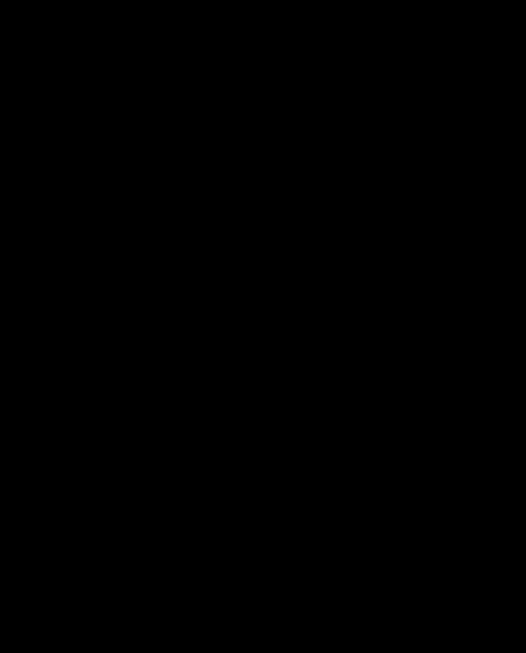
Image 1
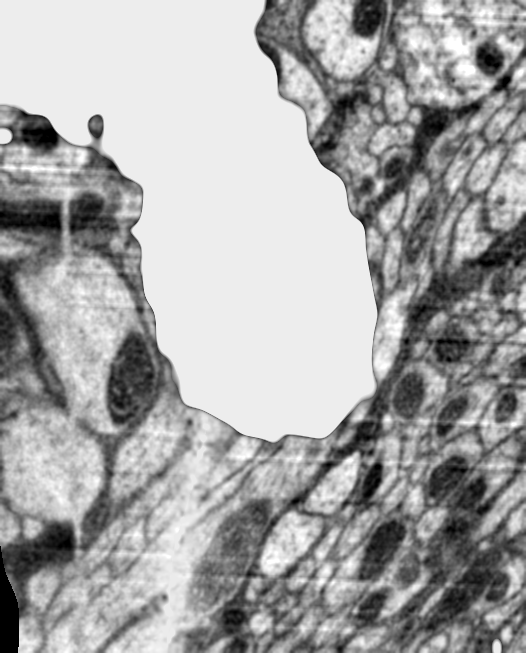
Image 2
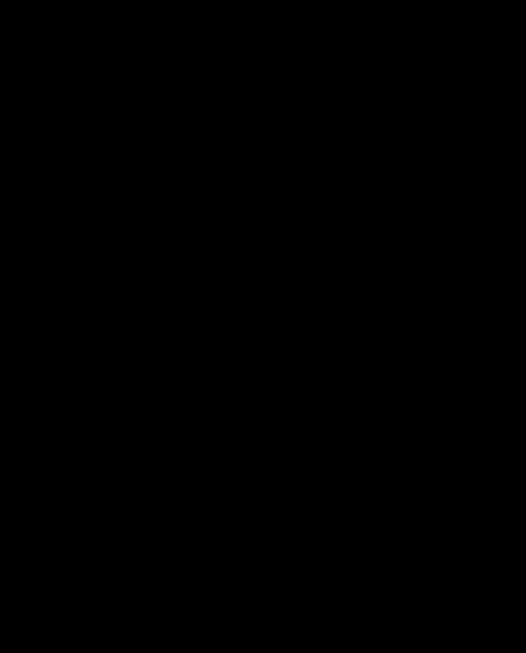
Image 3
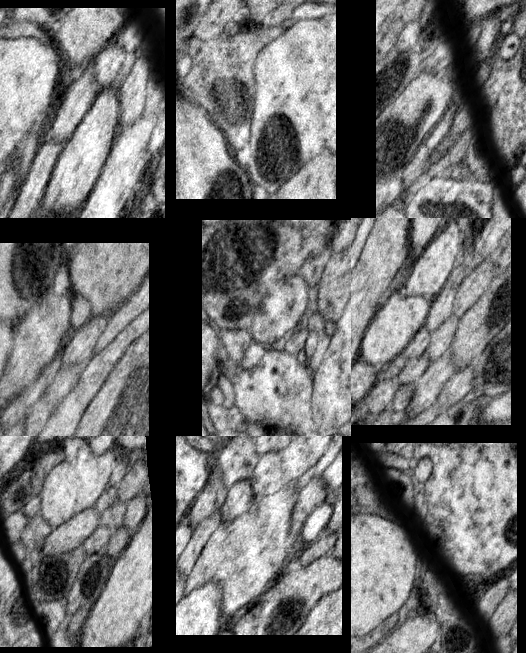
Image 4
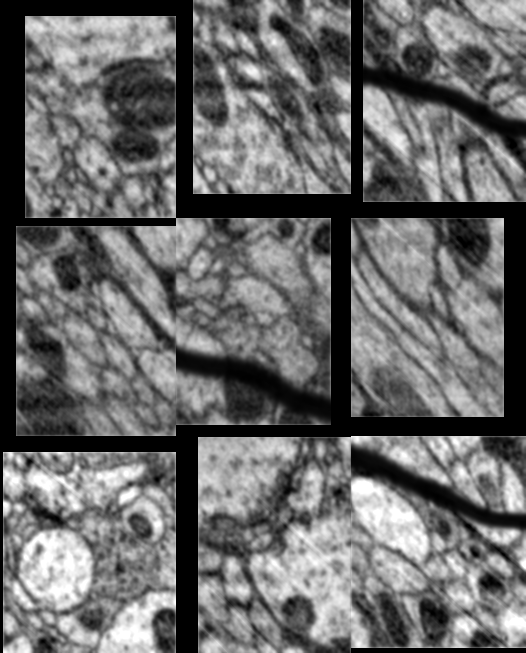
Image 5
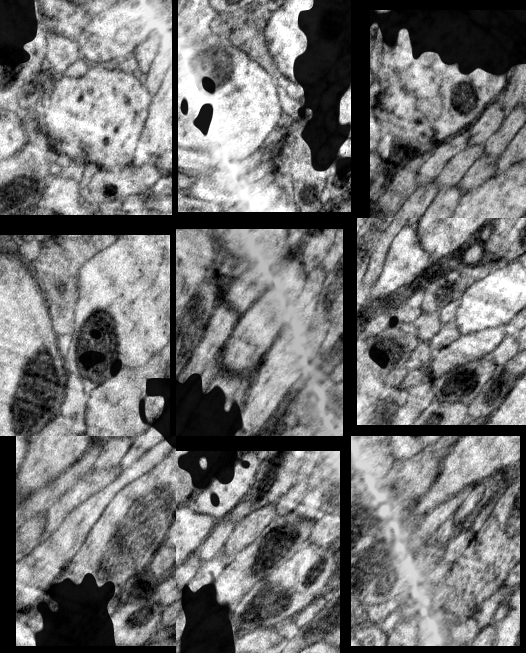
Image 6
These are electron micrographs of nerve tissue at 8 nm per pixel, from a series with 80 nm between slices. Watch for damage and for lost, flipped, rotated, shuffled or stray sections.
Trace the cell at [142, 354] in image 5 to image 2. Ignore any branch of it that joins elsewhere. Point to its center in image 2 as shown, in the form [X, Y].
[291, 536]

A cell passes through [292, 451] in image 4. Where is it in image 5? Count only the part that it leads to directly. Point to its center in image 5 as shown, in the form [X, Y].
[206, 593]

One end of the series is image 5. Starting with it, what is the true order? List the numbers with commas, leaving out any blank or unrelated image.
5, 4, 6, 2

